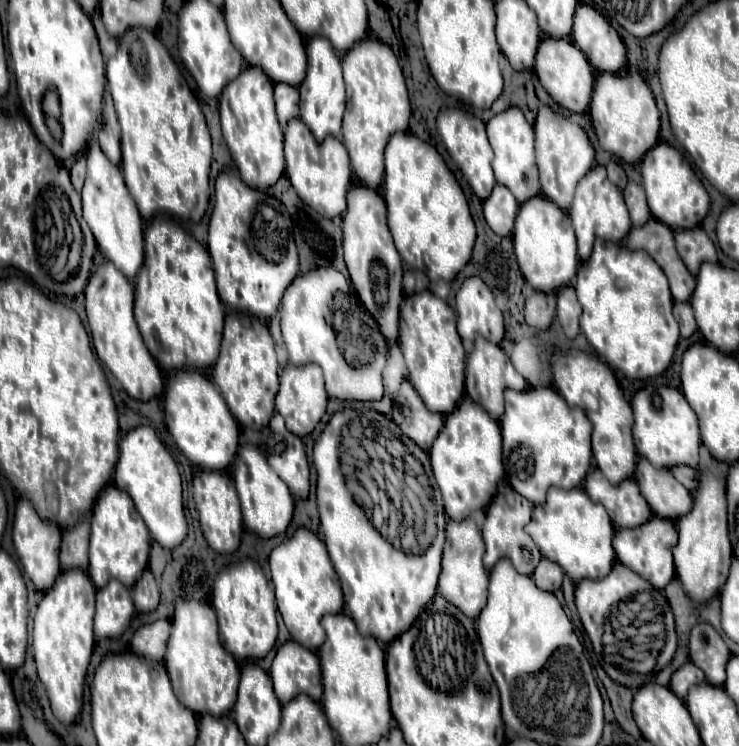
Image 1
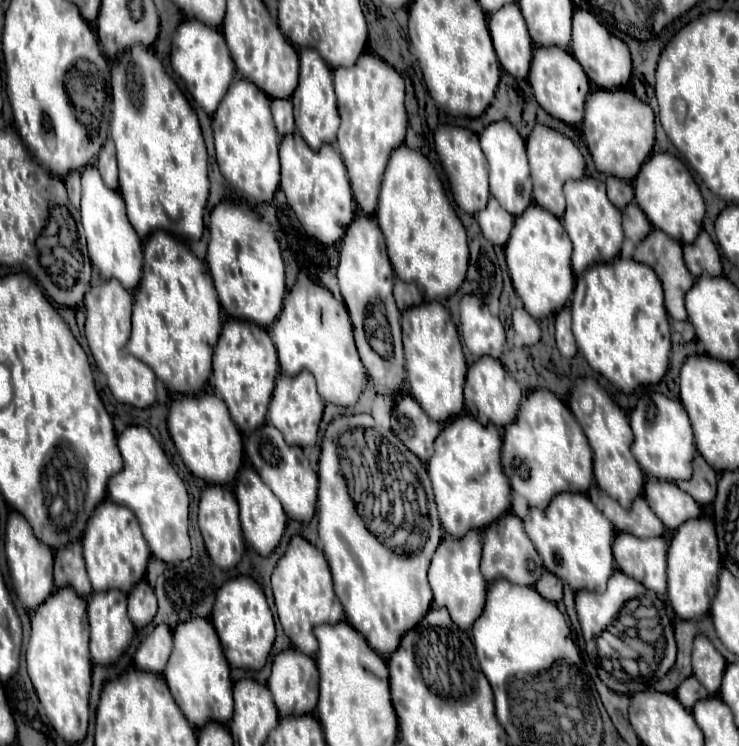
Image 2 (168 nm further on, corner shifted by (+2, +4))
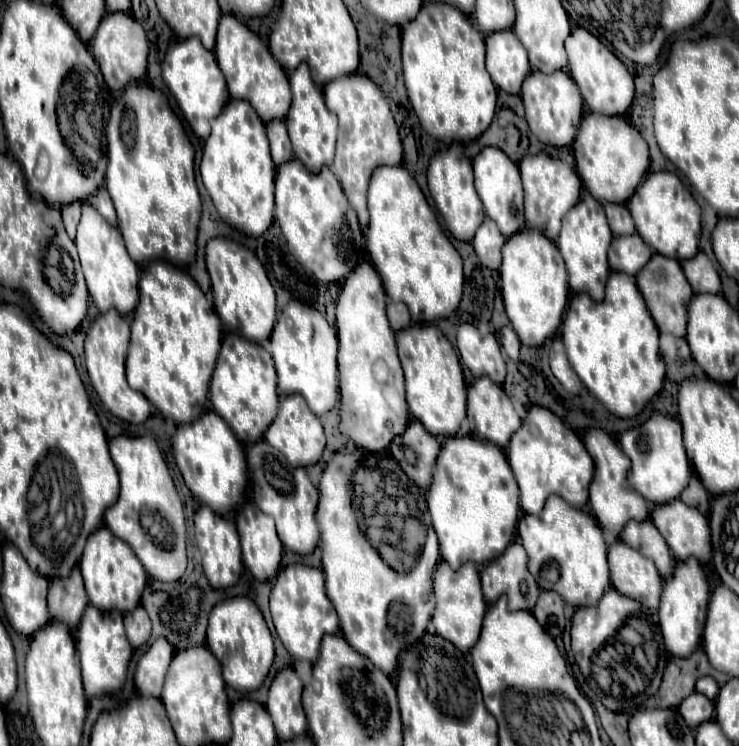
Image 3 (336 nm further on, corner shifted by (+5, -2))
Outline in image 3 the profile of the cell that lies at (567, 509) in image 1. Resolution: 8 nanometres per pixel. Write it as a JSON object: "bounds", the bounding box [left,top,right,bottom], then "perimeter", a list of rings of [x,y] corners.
{"bounds":[517,494,611,606],"perimeter":[[[553,494],[539,516],[525,514],[517,528],[519,540],[529,556],[529,570],[539,588],[557,592],[571,606],[595,606],[611,586],[607,568],[607,544],[597,520],[581,508],[569,506]]]}

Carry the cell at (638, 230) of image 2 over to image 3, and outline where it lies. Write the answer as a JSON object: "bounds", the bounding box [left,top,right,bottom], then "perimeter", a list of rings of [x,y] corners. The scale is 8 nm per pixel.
{"bounds":[609,232,653,276],"perimeter":[[[637,232],[631,236],[617,236],[609,250],[609,264],[611,270],[621,270],[633,276],[649,262],[651,254],[653,250],[643,242]]]}

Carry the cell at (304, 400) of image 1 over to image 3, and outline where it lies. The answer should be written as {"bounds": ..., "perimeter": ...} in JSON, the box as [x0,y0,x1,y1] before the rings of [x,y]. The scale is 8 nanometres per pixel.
{"bounds":[265,394,325,466],"perimeter":[[[289,394],[279,398],[279,408],[277,408],[277,418],[269,426],[265,440],[275,446],[293,466],[309,466],[319,462],[323,448],[325,448],[325,432],[319,422],[319,418],[309,410],[305,398],[301,394]]]}

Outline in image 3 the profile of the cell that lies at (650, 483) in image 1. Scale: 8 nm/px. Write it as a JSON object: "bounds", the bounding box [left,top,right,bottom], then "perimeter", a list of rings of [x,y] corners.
{"bounds":[651,498,711,564],"perimeter":[[[675,498],[665,506],[655,506],[651,522],[663,534],[677,560],[687,560],[689,556],[699,558],[703,564],[711,560],[709,522],[697,508]]]}

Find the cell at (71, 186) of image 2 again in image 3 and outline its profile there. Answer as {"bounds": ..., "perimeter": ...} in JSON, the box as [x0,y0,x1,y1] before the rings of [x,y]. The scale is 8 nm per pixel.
{"bounds":[61,202,81,238],"perimeter":[[[71,202],[69,206],[63,206],[63,208],[61,208],[61,214],[63,214],[63,222],[65,222],[65,228],[67,228],[67,234],[69,234],[71,238],[75,238],[75,230],[77,230],[79,216],[81,216],[81,206],[79,206],[79,202]]]}

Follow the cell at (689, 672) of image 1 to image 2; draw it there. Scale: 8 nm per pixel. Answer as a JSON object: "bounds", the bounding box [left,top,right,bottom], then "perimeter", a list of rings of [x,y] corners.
{"bounds":[676,676,710,710],"perimeter":[[[694,676],[686,678],[686,680],[680,684],[678,692],[676,692],[676,698],[680,700],[680,704],[682,704],[686,710],[692,710],[698,700],[706,700],[708,696],[710,696],[708,690],[706,690]]]}

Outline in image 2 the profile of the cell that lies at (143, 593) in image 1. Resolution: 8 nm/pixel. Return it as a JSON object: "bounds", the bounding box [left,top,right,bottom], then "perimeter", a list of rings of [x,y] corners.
{"bounds":[128,580,156,628],"perimeter":[[[142,580],[128,594],[128,616],[136,628],[144,628],[156,614],[156,596],[152,588]]]}

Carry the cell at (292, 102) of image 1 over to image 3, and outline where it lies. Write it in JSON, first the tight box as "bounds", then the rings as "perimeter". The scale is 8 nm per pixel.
{"bounds":[265,120,293,166],"perimeter":[[[283,120],[267,122],[265,128],[267,128],[269,142],[271,142],[273,162],[279,166],[279,164],[291,160],[291,158],[293,158],[293,150],[291,150],[291,146],[289,146],[289,136],[287,136],[287,130],[285,130],[285,122],[283,122]]]}

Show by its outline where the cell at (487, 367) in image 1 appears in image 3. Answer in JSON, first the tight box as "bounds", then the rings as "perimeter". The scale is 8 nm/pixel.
{"bounds":[467,378,521,446],"perimeter":[[[475,378],[473,384],[467,388],[467,418],[471,422],[471,434],[475,438],[491,440],[497,446],[507,446],[509,438],[519,430],[521,418],[511,402],[511,398],[505,394],[501,386],[495,382],[489,382],[489,378]]]}

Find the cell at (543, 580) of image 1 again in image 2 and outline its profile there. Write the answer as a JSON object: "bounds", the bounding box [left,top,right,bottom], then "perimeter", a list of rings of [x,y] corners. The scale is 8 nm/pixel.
{"bounds":[536,572,562,602],"perimeter":[[[544,572],[540,578],[540,584],[536,584],[536,592],[548,600],[548,602],[560,602],[562,600],[562,580],[558,576],[552,576],[550,572]]]}

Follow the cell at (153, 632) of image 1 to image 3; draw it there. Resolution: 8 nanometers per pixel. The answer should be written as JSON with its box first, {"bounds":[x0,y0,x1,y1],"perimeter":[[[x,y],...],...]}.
{"bounds":[135,638,173,698],"perimeter":[[[157,638],[151,644],[151,648],[139,658],[135,668],[135,684],[143,696],[159,698],[171,658],[173,658],[173,646],[169,646],[165,638]]]}

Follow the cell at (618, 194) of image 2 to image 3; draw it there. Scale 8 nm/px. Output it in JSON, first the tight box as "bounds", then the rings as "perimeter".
{"bounds":[603,202,635,236],"perimeter":[[[605,202],[603,204],[605,208],[605,214],[609,218],[609,226],[613,230],[615,236],[621,236],[621,234],[633,234],[635,232],[635,226],[633,226],[633,218],[627,210],[625,204],[611,204],[611,202]]]}

